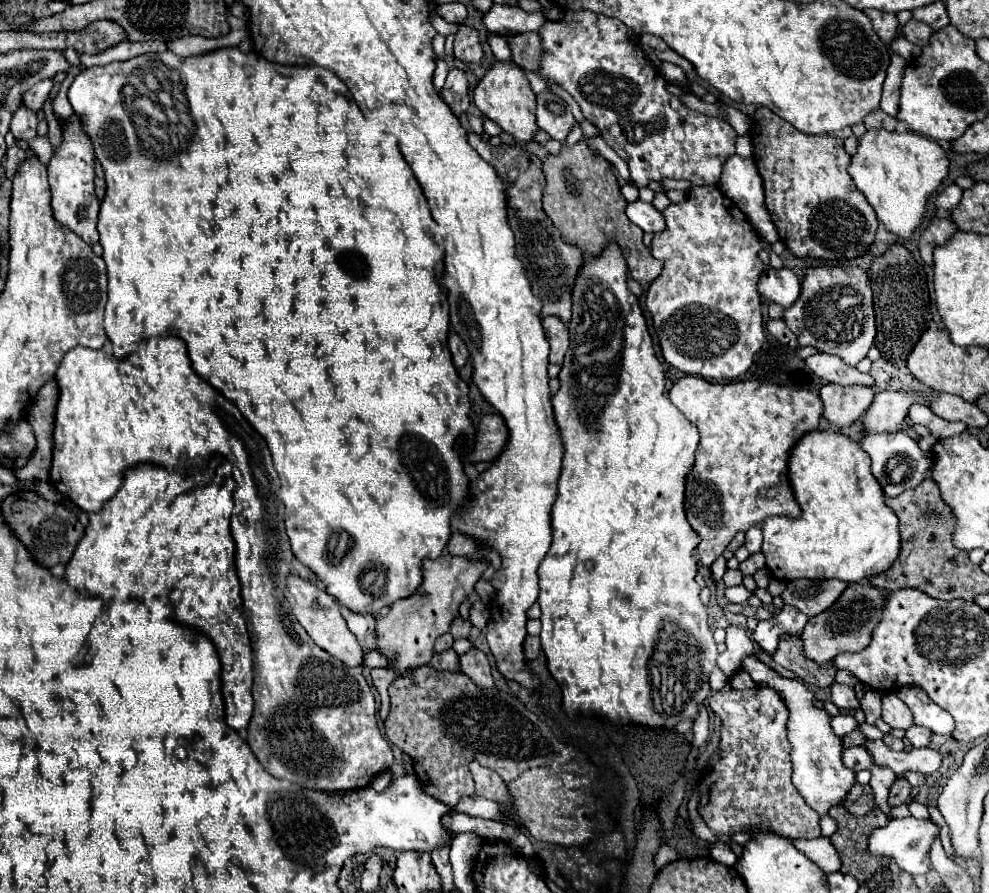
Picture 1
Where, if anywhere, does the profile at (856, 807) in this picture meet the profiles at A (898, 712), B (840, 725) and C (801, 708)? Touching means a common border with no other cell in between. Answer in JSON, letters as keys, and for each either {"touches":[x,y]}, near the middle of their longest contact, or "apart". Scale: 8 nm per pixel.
{"A":"apart","B":"apart","C":{"touches":[847,791]}}

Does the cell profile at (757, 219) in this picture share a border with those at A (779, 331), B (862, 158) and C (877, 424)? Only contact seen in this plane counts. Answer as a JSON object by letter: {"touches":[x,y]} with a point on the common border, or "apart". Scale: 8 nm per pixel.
{"A":"apart","B":"apart","C":"apart"}

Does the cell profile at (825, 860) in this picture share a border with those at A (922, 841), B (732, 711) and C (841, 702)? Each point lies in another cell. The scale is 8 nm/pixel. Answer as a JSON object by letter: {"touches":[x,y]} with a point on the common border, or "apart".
{"A":"apart","B":{"touches":[805,838]},"C":"apart"}

